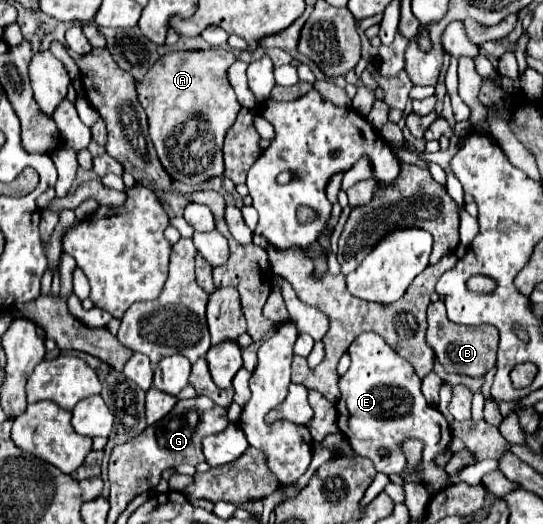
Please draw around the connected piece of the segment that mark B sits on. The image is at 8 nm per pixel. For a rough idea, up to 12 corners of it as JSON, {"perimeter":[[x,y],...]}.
{"perimeter":[[427,309],[427,345],[447,373],[483,377],[499,333],[457,325]]}

